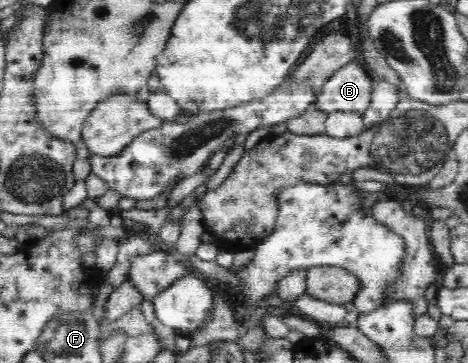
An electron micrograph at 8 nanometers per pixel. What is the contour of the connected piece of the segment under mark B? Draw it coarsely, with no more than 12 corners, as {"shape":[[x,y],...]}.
{"shape":[[360,61],[322,86],[316,110],[357,113],[370,105],[371,81]]}

